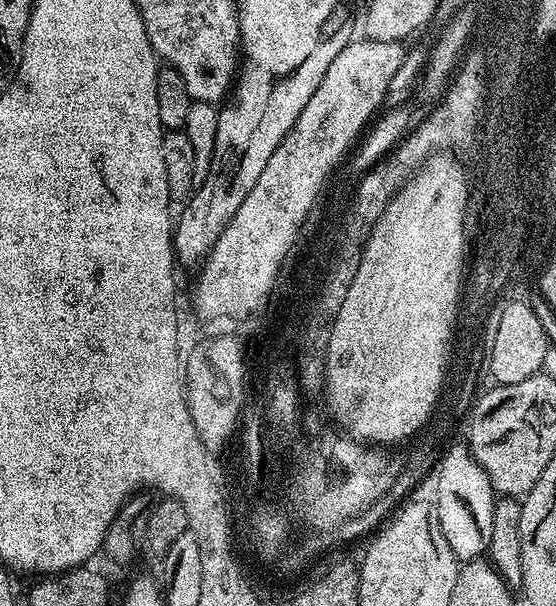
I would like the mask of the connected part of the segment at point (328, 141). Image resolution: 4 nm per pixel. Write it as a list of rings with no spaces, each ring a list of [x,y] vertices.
[[[354,38],[332,58],[332,66],[328,66],[328,74],[316,86],[316,94],[308,98],[308,106],[304,106],[284,142],[276,146],[276,154],[268,158],[260,182],[252,186],[252,194],[244,198],[240,210],[226,223],[226,229],[201,261],[202,273],[194,284],[196,315],[206,320],[250,316],[271,303],[266,297],[267,289],[283,252],[290,247],[295,225],[314,200],[331,161],[338,159],[350,137],[363,135],[362,127],[369,125],[383,107],[388,84],[408,55],[402,47],[396,41]]]

